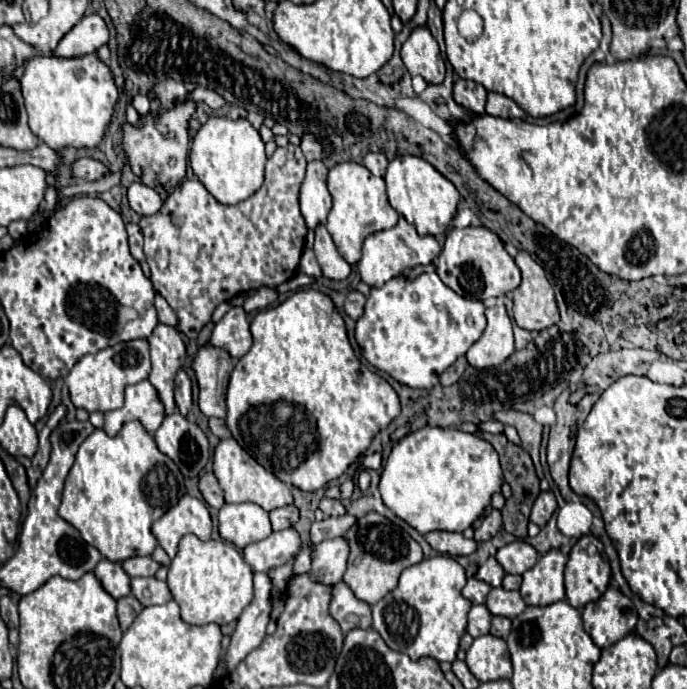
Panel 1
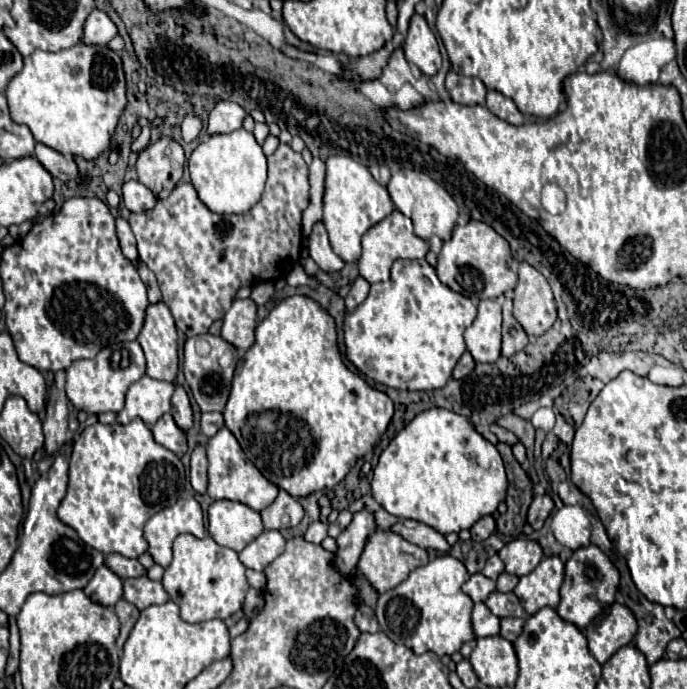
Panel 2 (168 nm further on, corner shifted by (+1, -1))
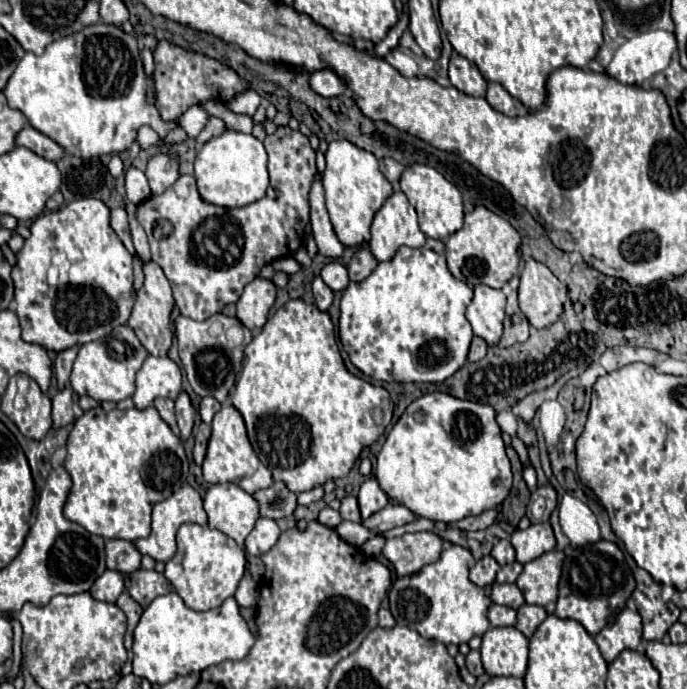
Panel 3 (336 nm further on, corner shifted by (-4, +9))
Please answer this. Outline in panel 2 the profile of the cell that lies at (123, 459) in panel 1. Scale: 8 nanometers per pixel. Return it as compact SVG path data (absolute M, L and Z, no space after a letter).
M135 418L127 426L117 422L109 426L97 422L93 426L87 426L73 444L69 460L69 488L67 496L57 508L57 516L63 524L77 530L79 538L91 548L103 554L117 552L125 558L139 558L149 548L143 536L143 526L153 514L177 502L179 484L183 480L181 474L183 474L181 460L171 450L163 448L153 440L149 426L141 422L141 418Z

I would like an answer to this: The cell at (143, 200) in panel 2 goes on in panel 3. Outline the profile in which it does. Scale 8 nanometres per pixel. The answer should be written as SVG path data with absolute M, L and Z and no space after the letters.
M134 166L126 172L126 196L134 204L142 204L144 200L148 200L152 196L146 174Z

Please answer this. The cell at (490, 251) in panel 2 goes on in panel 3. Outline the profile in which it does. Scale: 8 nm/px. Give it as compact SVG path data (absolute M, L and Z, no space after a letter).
M476 206L465 215L464 226L446 242L448 270L454 278L472 286L486 284L492 288L502 288L512 276L518 274L520 242L520 234L502 216L490 212L486 206Z

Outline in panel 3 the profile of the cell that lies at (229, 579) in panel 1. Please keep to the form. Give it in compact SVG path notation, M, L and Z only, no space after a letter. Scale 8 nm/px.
M182 524L176 534L178 550L172 560L166 562L164 576L172 582L178 596L192 610L204 612L218 608L226 598L234 596L240 578L244 576L246 556L238 544L220 530L212 530L200 524Z

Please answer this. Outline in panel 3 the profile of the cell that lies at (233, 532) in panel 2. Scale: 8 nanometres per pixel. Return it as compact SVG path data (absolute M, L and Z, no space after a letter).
M214 484L208 488L204 496L204 510L208 514L208 526L214 530L220 530L234 538L240 546L244 546L246 536L252 532L256 520L258 520L258 502L246 494L236 484Z

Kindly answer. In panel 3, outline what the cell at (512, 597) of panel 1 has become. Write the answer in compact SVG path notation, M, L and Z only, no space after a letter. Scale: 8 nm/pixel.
M496 582L492 586L490 598L494 604L502 604L502 606L510 606L510 608L520 608L526 602L516 584L498 584Z

